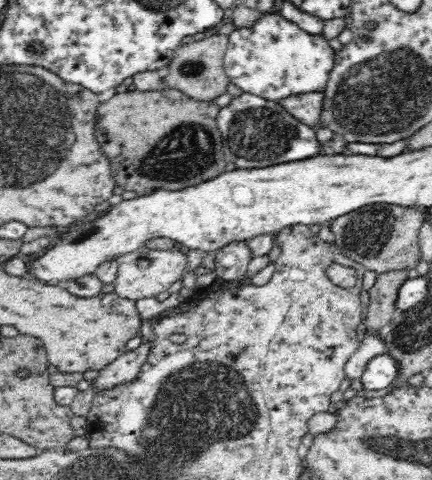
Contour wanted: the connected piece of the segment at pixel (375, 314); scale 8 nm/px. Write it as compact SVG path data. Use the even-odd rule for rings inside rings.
M407 268L378 274L374 286L368 291L370 301L364 320L367 331L381 332L379 337L383 338L393 312L397 312L396 300L400 286L413 274Z

